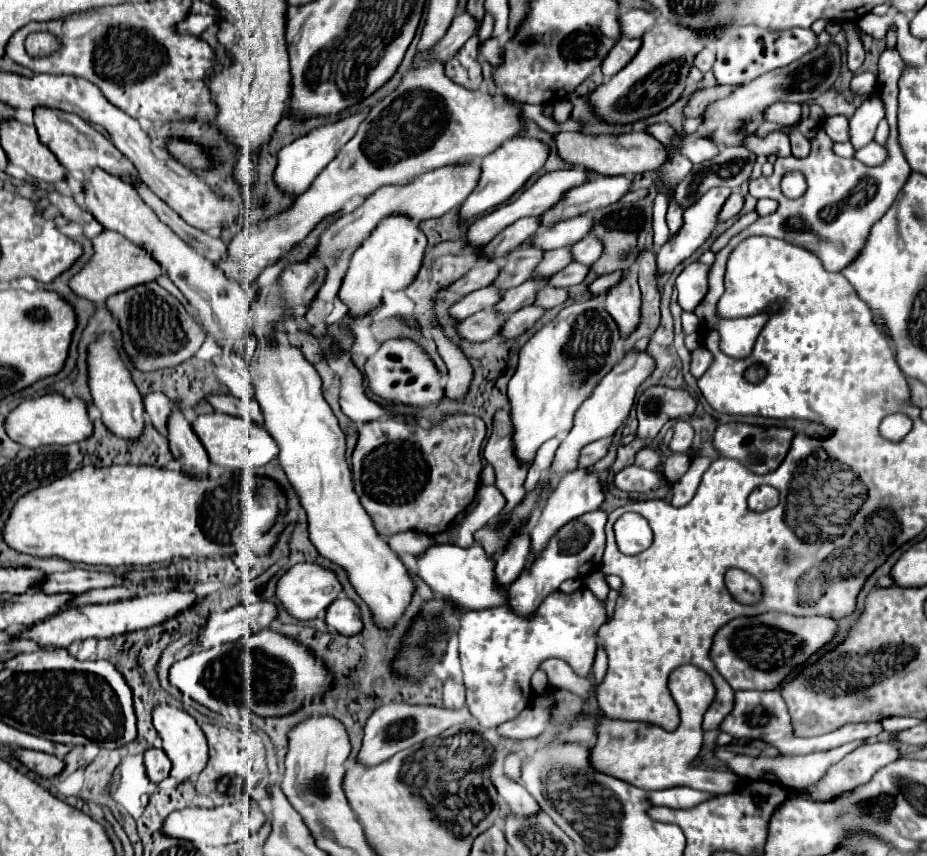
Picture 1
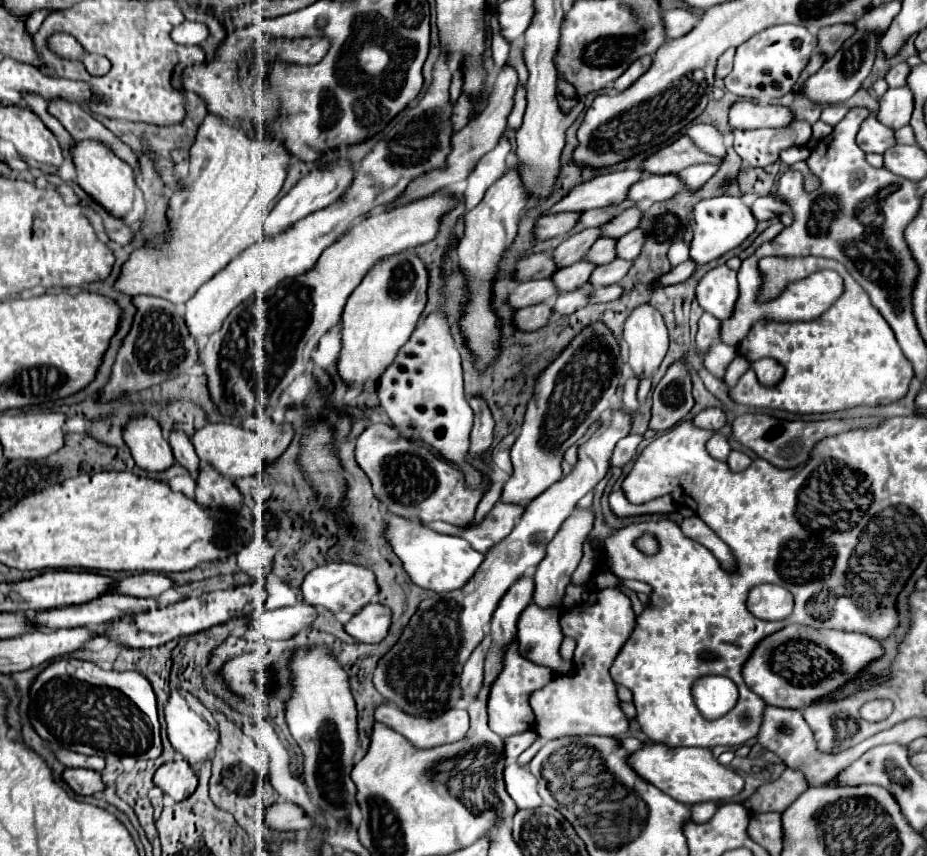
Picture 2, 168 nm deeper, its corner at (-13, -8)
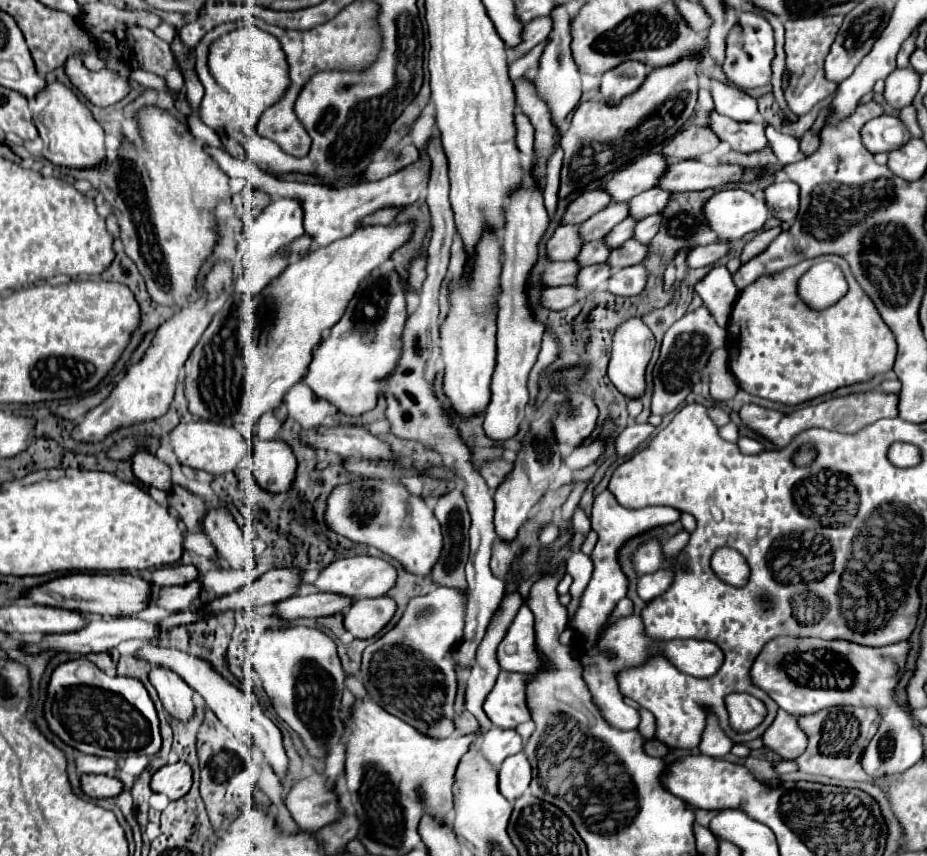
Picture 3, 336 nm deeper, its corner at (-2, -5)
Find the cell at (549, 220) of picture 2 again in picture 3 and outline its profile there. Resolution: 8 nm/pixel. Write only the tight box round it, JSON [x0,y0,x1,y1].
[564,188,612,224]

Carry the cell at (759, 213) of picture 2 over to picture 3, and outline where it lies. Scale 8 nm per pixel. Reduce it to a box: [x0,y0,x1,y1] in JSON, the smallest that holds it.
[764,180,800,222]

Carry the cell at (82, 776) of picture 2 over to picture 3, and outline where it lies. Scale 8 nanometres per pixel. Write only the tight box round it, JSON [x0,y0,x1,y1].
[82,774,124,798]

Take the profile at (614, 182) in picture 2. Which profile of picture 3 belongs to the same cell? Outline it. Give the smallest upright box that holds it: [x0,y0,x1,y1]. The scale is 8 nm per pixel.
[602,143,668,202]

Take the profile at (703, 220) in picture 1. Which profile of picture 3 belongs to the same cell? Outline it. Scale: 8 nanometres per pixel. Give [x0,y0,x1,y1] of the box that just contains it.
[706,188,768,240]

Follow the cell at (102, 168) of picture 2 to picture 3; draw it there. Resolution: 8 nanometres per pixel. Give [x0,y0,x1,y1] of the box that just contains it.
[30,82,106,168]

